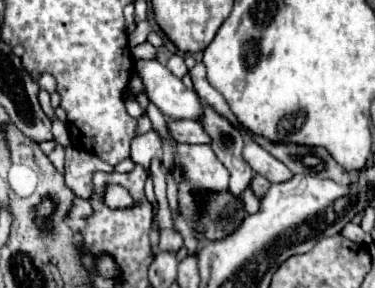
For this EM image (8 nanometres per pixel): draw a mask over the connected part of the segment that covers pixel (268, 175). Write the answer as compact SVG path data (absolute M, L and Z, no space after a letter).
M254 140L246 142L242 156L256 174L262 174L270 182L284 182L292 178L292 172L282 162L278 162L270 152L262 150L262 146L258 146L258 142Z

